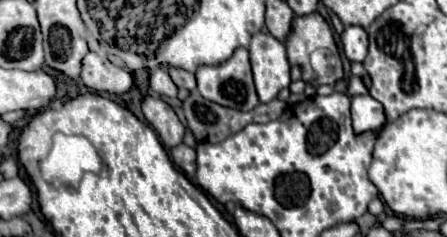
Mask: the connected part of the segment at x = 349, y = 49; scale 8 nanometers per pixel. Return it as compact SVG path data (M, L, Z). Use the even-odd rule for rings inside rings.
M346 26L340 38L346 58L350 62L364 62L368 52L368 32L362 26Z

